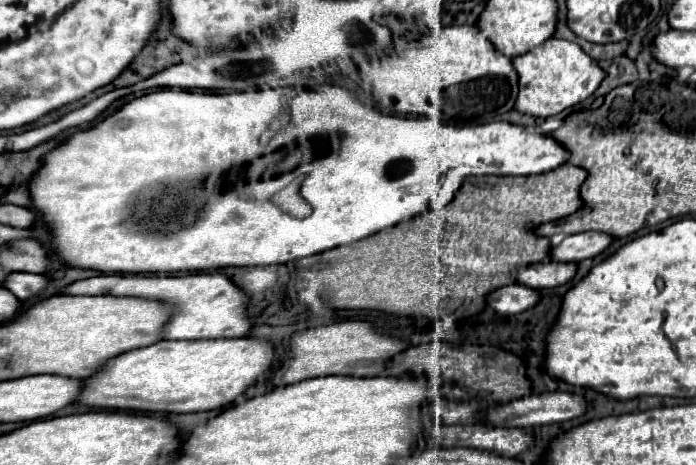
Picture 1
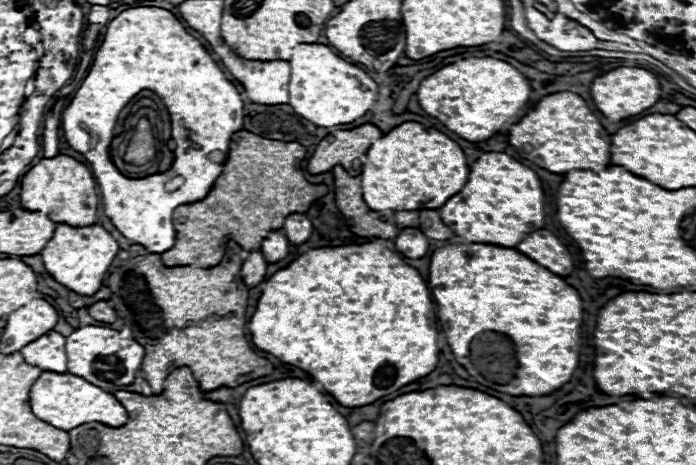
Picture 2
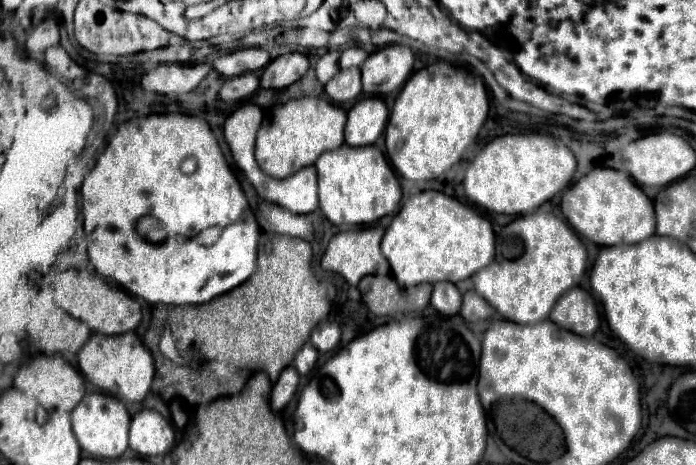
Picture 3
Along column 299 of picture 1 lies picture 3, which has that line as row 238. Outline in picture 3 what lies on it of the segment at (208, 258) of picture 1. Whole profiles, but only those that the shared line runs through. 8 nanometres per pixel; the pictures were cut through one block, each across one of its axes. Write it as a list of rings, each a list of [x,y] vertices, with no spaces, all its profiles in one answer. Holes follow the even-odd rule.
[[[166,114],[144,116],[126,122],[110,138],[104,152],[98,156],[94,170],[82,182],[82,216],[88,238],[88,256],[94,268],[140,296],[150,304],[204,304],[232,288],[244,284],[256,270],[256,252],[260,226],[248,206],[248,200],[234,178],[218,140],[210,126],[194,116]],[[152,214],[164,226],[166,238],[160,242],[142,240],[134,230],[134,220]],[[208,226],[222,226],[222,234],[212,246],[182,242]]]

